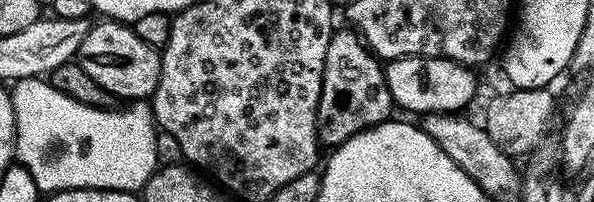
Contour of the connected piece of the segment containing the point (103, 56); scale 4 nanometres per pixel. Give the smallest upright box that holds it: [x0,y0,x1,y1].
[77,21,161,101]

